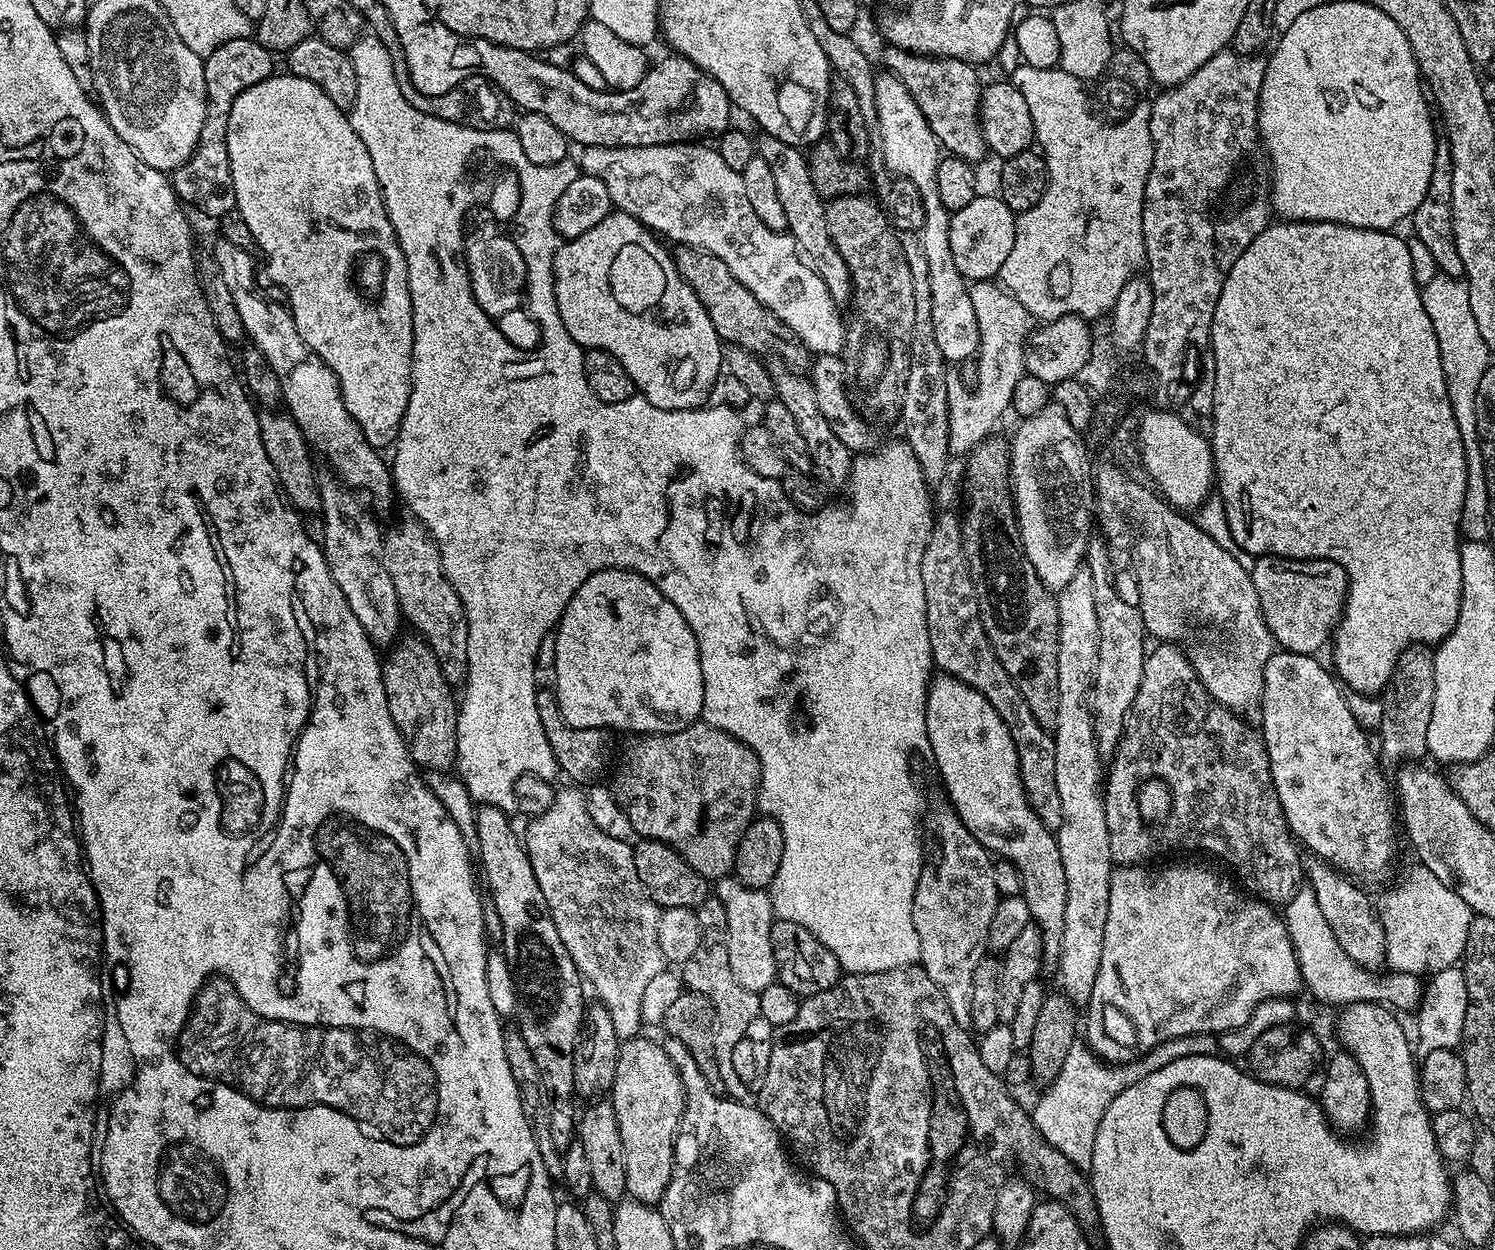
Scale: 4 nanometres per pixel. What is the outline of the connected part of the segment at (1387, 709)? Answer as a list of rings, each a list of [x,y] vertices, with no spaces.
[[[1412,644],[1400,655],[1382,699],[1384,709],[1382,726],[1378,729],[1378,752],[1383,763],[1403,766],[1409,762],[1423,761],[1420,759],[1428,756],[1426,730],[1430,727],[1430,714],[1434,710],[1434,652],[1431,647]]]

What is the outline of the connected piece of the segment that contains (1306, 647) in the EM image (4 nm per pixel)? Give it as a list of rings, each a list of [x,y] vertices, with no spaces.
[[[1261,556],[1251,569],[1254,590],[1258,590],[1258,602],[1266,626],[1277,645],[1285,652],[1316,656],[1319,648],[1331,641],[1336,625],[1344,615],[1344,600],[1348,597],[1348,575],[1333,560],[1287,560],[1281,556]]]

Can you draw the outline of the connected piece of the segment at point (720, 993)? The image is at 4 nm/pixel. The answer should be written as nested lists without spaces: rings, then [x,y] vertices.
[[[709,898],[694,911],[698,922],[704,927],[704,939],[700,941],[698,950],[694,950],[694,954],[690,954],[688,961],[682,965],[682,984],[687,991],[710,998],[716,1011],[714,1050],[718,1054],[718,1070],[724,1083],[724,1092],[731,1099],[744,1102],[749,1099],[750,1088],[738,1074],[734,1057],[746,1034],[746,1026],[750,1026],[750,1022],[760,1015],[760,994],[746,990],[746,986],[734,978],[734,970],[730,970],[730,954],[726,946],[726,906],[722,906],[722,902],[715,898]]]

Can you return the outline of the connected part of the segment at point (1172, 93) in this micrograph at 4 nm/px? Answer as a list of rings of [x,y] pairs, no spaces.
[[[1225,50],[1214,54],[1210,62],[1198,66],[1190,78],[1181,84],[1165,87],[1164,92],[1157,100],[1151,101],[1150,110],[1150,138],[1152,139],[1152,165],[1150,174],[1146,178],[1144,191],[1144,205],[1142,206],[1142,234],[1144,235],[1144,259],[1146,261],[1146,278],[1154,290],[1154,310],[1150,314],[1150,326],[1146,326],[1146,334],[1140,347],[1144,354],[1145,367],[1155,378],[1155,387],[1184,388],[1189,387],[1186,370],[1195,371],[1200,364],[1200,353],[1205,351],[1211,343],[1212,319],[1214,318],[1214,305],[1222,294],[1224,278],[1230,274],[1230,266],[1238,262],[1242,250],[1254,242],[1258,234],[1268,227],[1273,219],[1272,211],[1272,173],[1267,152],[1262,147],[1260,127],[1258,126],[1258,110],[1260,109],[1260,87],[1264,77],[1265,57],[1260,54],[1245,54],[1235,50]]]

